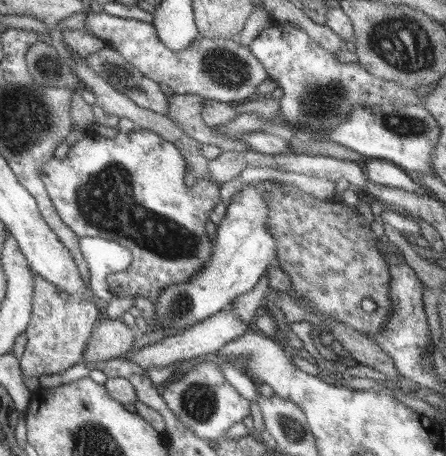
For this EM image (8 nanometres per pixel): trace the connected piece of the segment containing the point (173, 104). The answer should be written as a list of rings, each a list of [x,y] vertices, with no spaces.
[[[172,95],[168,97],[166,116],[179,125],[192,139],[201,144],[217,145],[222,150],[222,145],[228,139],[204,123],[200,116],[204,101],[206,100],[200,95]]]

